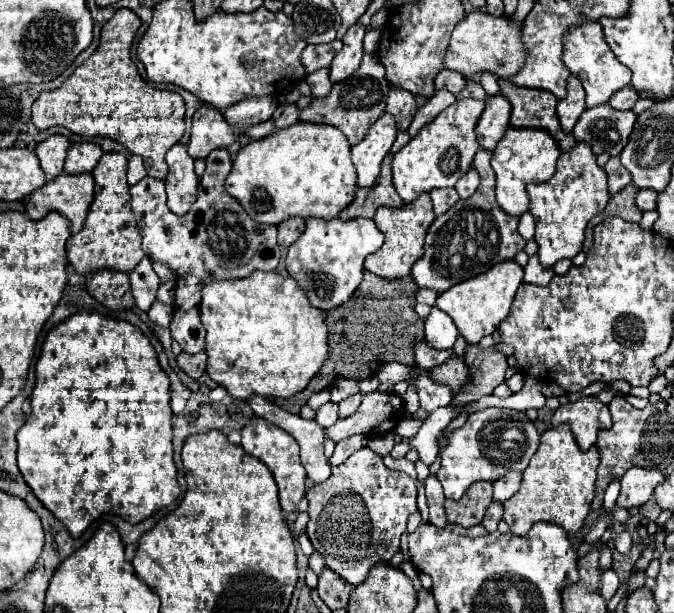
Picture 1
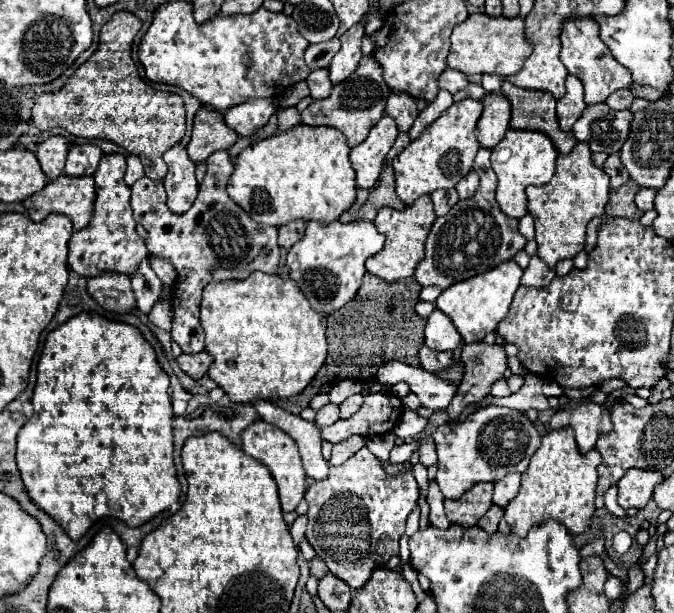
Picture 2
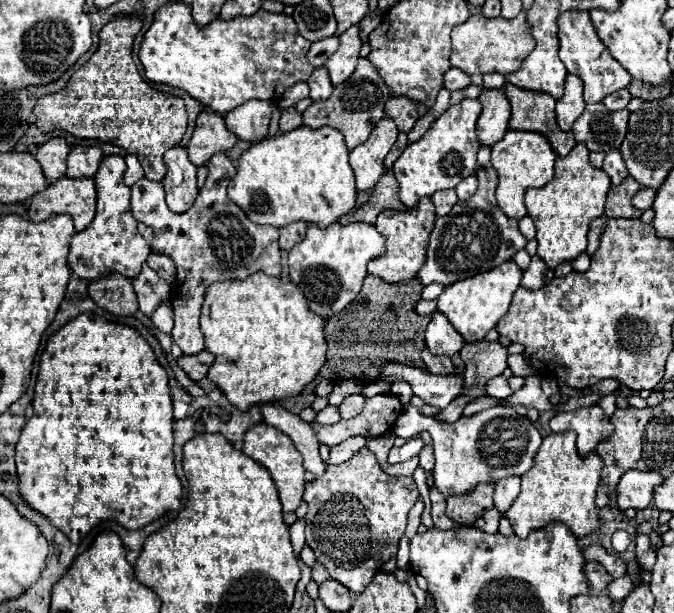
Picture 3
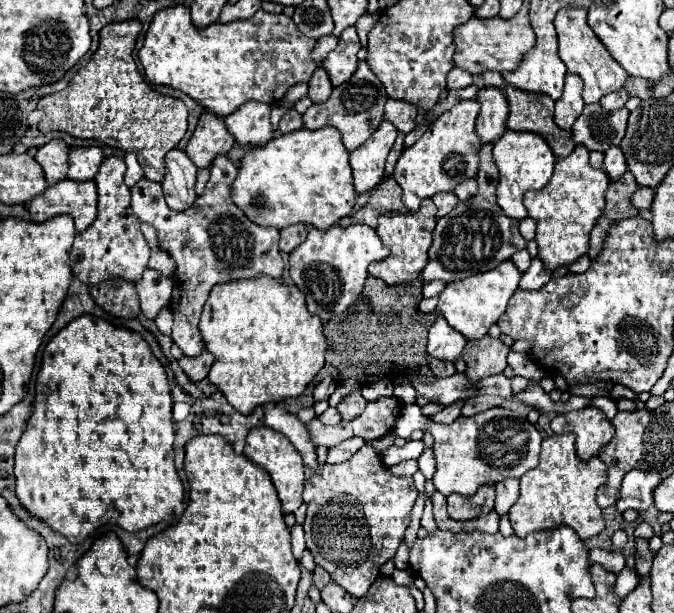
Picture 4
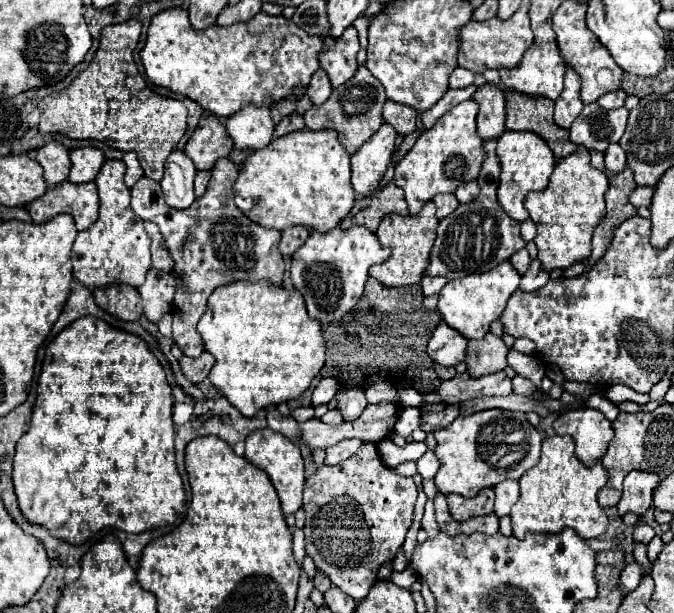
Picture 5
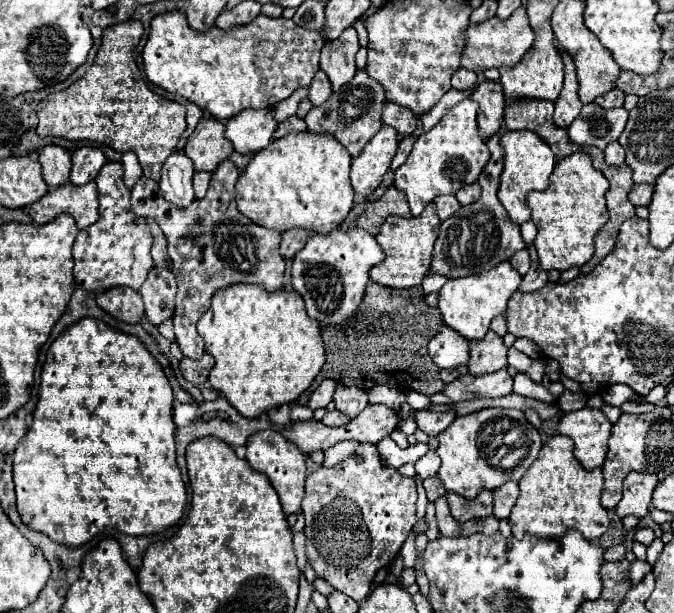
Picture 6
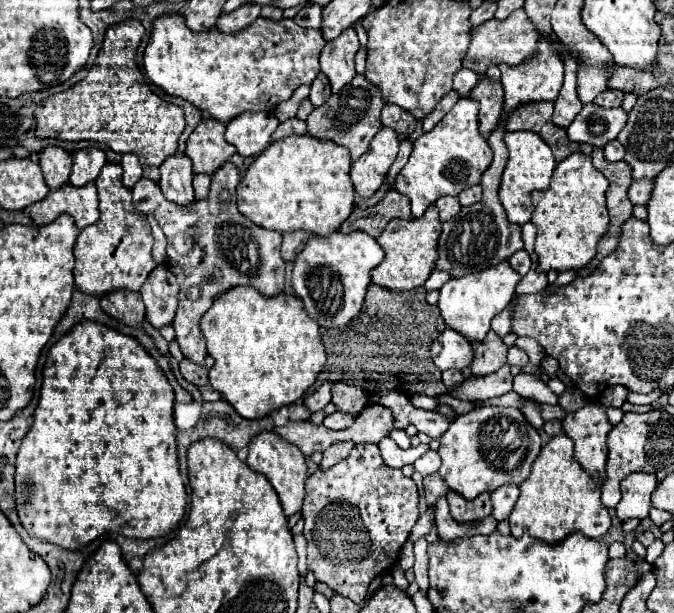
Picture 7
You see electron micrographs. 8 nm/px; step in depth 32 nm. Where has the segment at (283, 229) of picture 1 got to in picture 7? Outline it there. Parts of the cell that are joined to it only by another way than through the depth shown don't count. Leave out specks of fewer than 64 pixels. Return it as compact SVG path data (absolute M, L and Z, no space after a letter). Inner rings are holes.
M304 230L286 232L286 234L284 234L284 240L282 240L282 248L280 248L282 258L284 258L286 262L294 262L296 254L306 246L306 242L308 242L310 236L312 236L312 234L304 232Z

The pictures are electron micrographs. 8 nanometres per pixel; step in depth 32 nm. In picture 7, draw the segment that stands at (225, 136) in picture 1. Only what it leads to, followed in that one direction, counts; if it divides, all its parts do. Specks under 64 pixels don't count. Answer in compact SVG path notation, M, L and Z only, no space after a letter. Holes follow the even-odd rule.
M202 118L186 140L186 156L194 164L194 172L214 174L234 154L232 144L224 140L224 124L214 118Z

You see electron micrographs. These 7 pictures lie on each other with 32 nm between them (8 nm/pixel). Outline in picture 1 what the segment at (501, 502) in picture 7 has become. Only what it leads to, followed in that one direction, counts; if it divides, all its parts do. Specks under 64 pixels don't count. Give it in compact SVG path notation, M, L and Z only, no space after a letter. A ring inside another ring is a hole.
M508 472L508 476L502 476L494 482L494 500L506 502L510 496L514 496L520 488L522 474L520 472Z

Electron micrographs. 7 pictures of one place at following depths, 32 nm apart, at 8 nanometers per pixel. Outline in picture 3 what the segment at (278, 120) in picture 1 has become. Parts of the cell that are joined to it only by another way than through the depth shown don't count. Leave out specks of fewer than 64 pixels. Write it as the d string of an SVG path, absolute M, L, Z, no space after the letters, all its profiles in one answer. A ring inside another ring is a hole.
M286 108L280 112L280 132L290 132L302 126L302 114L296 108Z

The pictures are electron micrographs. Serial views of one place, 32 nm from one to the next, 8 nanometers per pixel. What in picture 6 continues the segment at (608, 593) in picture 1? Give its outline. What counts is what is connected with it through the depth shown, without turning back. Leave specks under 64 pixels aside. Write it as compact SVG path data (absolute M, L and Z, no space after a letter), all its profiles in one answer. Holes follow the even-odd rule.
M634 560L632 566L630 566L630 578L628 578L628 584L630 586L636 586L644 574L650 572L650 564L648 562L640 562L640 560Z

